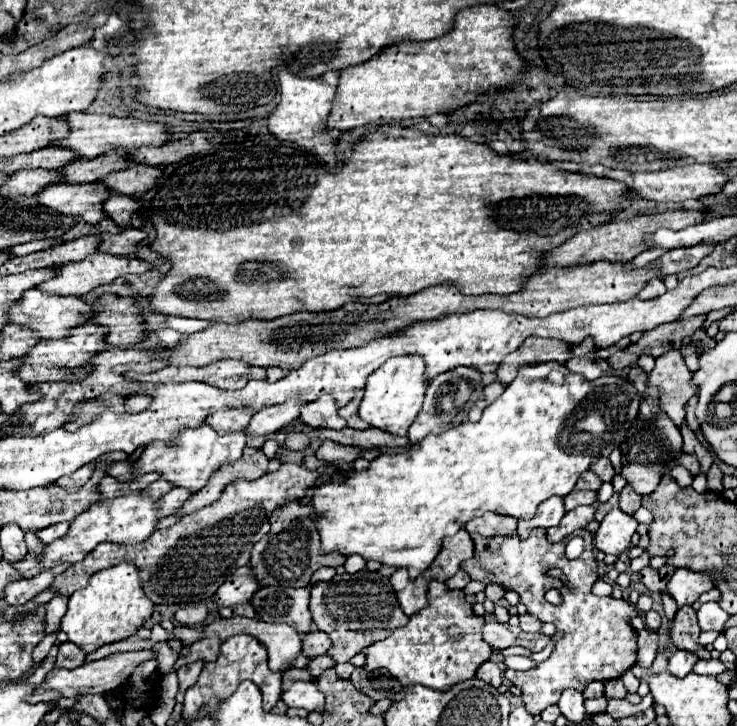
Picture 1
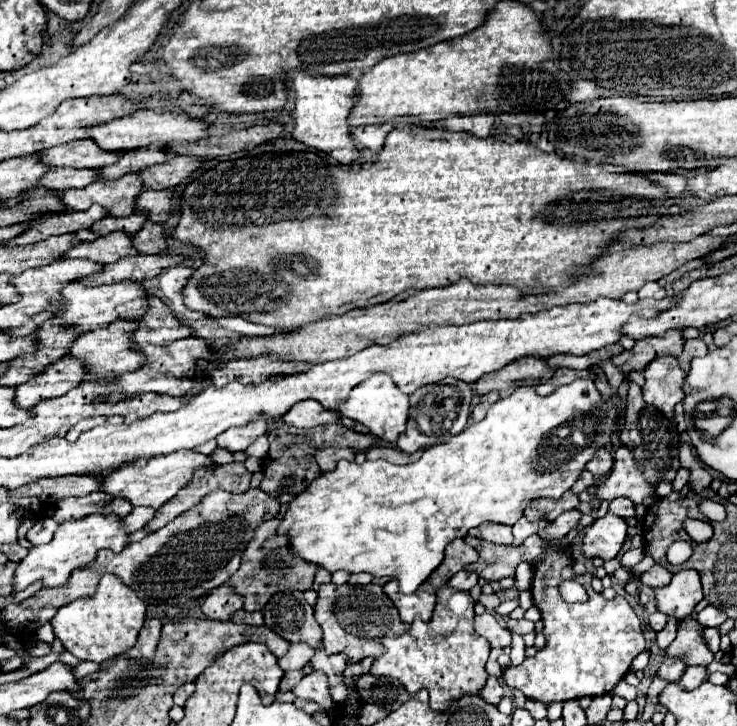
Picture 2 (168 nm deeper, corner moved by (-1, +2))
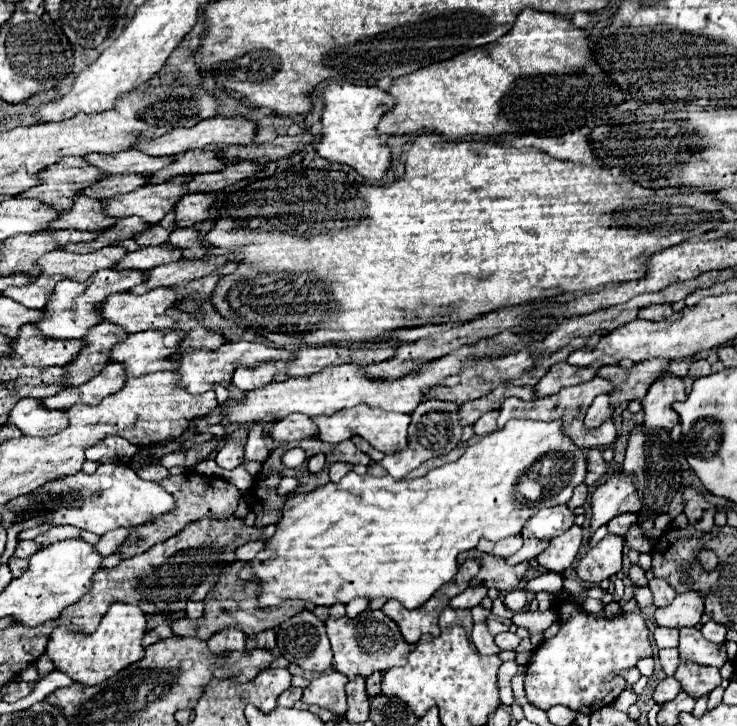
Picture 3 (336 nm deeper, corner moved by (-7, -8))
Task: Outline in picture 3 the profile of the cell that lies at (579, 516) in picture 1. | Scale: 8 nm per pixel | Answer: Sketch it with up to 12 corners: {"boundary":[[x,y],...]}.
{"boundary":[[583,528],[555,536],[537,562],[563,572],[575,562]]}

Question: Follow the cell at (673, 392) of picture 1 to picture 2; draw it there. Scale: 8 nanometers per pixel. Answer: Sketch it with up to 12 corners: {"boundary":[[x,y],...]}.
{"boundary":[[675,356],[655,358],[645,368],[643,400],[671,422],[685,398]]}

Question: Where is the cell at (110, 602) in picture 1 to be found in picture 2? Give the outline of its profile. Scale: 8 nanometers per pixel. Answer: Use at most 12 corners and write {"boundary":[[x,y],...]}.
{"boundary":[[117,574],[51,624],[67,652],[105,662],[137,642],[145,602]]}

